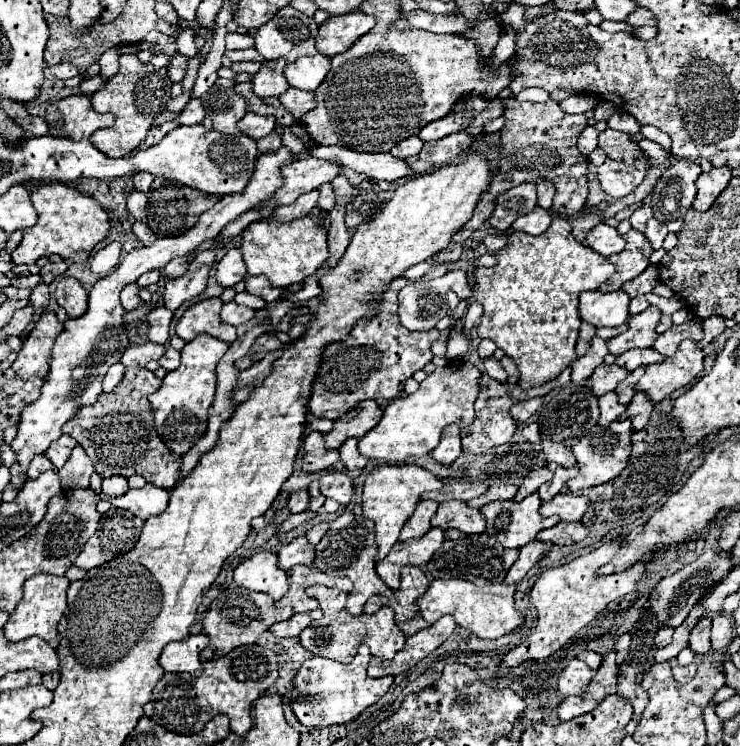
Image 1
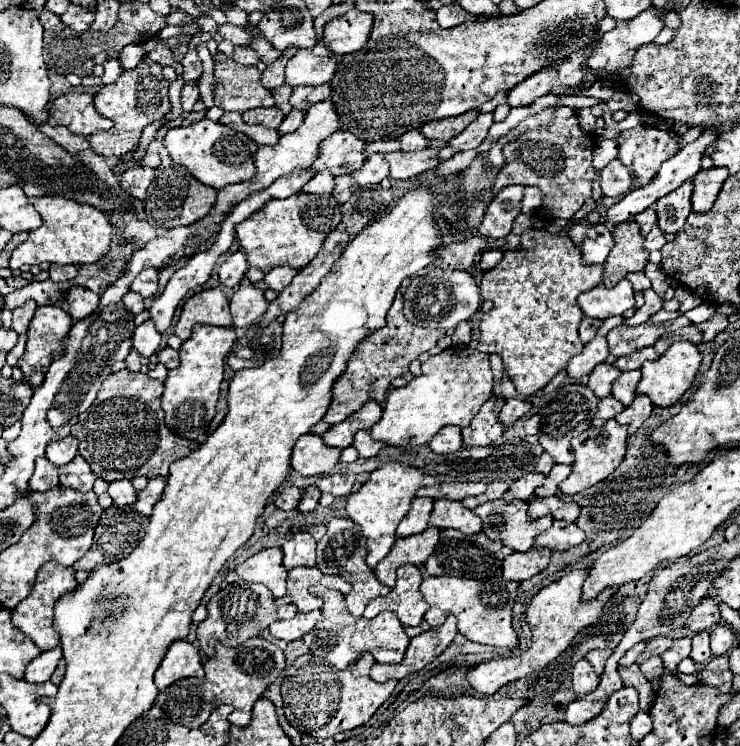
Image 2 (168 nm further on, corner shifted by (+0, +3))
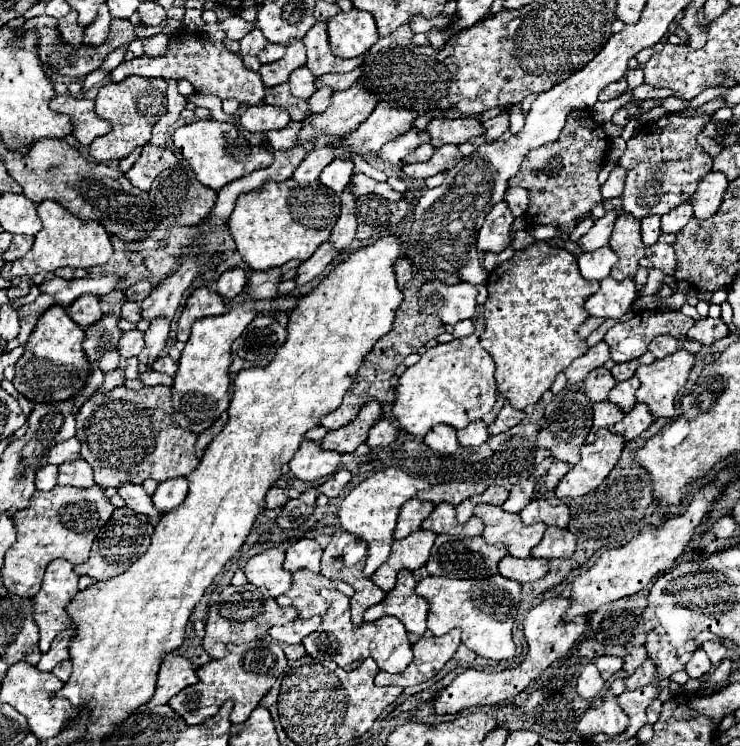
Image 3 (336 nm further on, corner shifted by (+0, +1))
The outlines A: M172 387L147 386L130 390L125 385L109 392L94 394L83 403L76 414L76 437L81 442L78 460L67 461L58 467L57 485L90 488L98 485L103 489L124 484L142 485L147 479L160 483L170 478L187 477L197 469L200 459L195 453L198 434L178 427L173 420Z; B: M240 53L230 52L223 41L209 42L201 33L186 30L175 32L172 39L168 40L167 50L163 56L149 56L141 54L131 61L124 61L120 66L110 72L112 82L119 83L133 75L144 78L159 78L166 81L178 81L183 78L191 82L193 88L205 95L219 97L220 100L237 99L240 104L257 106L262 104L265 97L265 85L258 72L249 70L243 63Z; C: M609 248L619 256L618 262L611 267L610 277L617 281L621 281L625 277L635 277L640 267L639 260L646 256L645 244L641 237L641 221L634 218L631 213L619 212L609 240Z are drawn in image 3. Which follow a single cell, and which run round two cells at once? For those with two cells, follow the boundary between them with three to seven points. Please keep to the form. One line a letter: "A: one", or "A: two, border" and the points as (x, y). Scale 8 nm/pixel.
A: two, border (80, 457), (88, 463), (93, 474), (93, 481), (96, 484)
B: one
C: one

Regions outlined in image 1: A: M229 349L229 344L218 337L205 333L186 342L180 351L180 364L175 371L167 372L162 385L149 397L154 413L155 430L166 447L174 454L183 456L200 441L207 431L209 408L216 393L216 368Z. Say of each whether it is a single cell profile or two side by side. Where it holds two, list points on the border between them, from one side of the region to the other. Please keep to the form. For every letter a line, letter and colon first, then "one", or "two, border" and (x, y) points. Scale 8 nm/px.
A: one

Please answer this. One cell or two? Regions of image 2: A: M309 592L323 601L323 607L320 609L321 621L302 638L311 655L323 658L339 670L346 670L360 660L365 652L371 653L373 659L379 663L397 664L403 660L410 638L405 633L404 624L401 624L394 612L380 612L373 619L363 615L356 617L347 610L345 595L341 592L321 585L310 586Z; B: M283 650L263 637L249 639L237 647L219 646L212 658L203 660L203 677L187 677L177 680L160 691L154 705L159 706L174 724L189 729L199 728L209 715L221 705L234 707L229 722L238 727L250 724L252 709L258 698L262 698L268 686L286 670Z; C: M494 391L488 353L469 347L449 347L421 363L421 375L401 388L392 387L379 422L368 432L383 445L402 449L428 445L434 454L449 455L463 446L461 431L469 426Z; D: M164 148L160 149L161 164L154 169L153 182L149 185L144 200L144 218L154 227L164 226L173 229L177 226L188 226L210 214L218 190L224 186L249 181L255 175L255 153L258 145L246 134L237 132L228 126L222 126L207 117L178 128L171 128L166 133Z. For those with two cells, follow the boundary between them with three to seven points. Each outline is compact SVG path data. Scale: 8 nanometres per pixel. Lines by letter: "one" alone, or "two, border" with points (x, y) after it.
A: one
B: one
C: two, border (461, 429), (457, 425), (447, 424), (428, 444)
D: two, border (164, 147), (172, 161), (183, 166), (199, 181), (213, 187), (217, 191)

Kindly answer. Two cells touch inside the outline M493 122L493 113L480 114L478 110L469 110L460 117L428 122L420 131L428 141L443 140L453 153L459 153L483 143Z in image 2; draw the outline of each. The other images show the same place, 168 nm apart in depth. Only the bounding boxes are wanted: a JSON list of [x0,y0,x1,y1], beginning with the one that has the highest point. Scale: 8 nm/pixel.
[[421,110,480,142],[447,113,493,153]]

